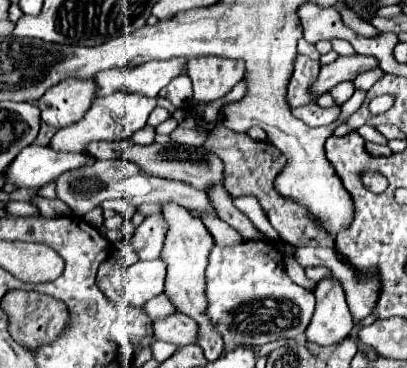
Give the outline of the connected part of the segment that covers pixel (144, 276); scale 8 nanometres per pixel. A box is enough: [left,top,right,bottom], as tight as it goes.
[122,257,166,307]

